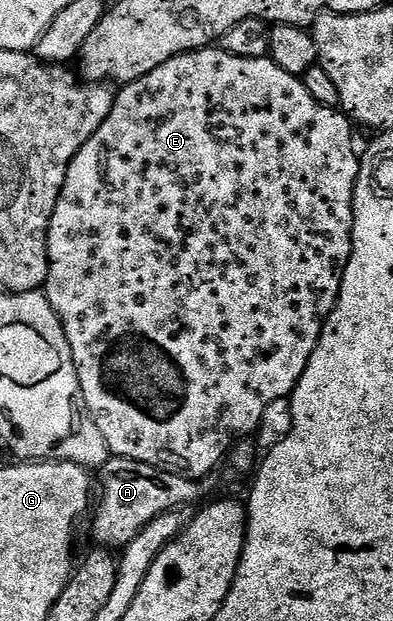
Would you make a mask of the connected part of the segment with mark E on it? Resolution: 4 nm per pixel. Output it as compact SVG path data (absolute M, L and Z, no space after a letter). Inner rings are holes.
M212 46L200 48L198 52L186 52L183 56L173 58L157 70L137 78L132 84L124 84L115 92L113 110L109 110L109 118L101 122L101 126L81 146L81 150L73 158L69 170L65 174L65 186L61 186L61 194L57 198L57 206L53 210L53 218L49 222L49 234L47 235L47 257L49 258L49 274L45 285L45 295L53 310L59 316L61 326L65 330L65 338L71 347L73 362L77 370L77 378L81 386L83 401L87 404L89 414L101 430L101 438L107 444L108 453L112 457L125 460L136 460L142 464L148 464L154 468L163 468L167 472L182 472L185 478L190 480L202 480L204 476L210 476L216 470L219 463L224 463L225 457L230 453L233 445L240 438L250 437L251 432L259 428L263 415L267 412L270 404L278 400L286 401L294 392L301 374L305 374L305 366L309 366L309 358L321 338L321 330L329 318L329 314L335 308L335 303L341 290L343 271L351 257L351 227L355 221L353 214L353 202L355 201L355 183L359 177L360 157L355 156L355 144L351 141L352 121L343 115L339 108L326 108L317 103L313 94L305 90L302 79L293 74L285 74L281 66L277 66L270 58L258 60L257 58L237 58L233 54L223 51L222 47Z

